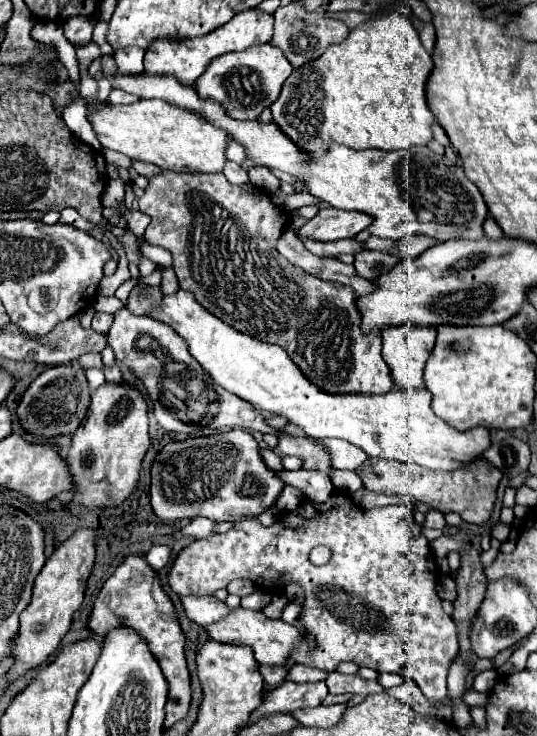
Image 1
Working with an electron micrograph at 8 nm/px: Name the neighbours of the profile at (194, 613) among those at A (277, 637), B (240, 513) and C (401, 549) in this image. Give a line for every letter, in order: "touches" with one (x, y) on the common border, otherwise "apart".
A: touches (221, 619)
B: apart
C: touches (197, 596)

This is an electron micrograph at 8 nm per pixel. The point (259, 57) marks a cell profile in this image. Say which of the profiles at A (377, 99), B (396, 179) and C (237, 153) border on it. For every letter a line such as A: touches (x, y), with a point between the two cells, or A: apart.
A: touches (281, 88)
B: touches (222, 104)
C: apart

